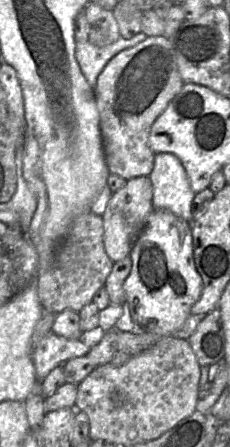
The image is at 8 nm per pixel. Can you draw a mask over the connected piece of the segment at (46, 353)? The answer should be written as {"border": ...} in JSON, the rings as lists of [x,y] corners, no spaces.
{"border":[[[55,333],[48,334],[32,352],[37,379],[42,381],[55,367],[63,365],[72,358],[87,355],[95,344],[97,343],[86,343],[83,336],[67,339]]]}

